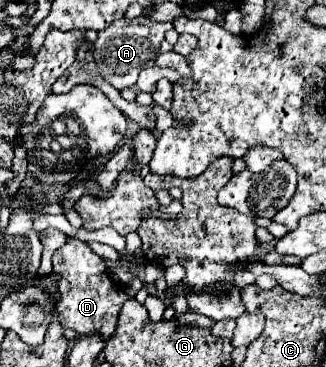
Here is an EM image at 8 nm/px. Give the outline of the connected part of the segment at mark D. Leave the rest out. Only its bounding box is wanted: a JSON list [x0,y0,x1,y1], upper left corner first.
[53,238,129,338]

